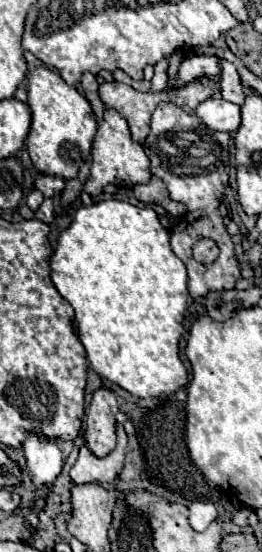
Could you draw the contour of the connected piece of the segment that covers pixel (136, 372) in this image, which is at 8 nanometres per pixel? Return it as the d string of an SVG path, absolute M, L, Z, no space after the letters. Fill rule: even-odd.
M108 199L108 201L100 201L96 205L88 205L88 207L80 207L76 211L74 221L70 223L70 227L66 227L60 237L58 237L58 245L50 257L50 279L56 285L58 293L74 307L76 311L76 323L78 323L78 337L86 349L86 357L88 363L92 365L92 369L100 375L106 377L108 381L120 385L122 389L126 389L130 395L134 397L158 397L162 393L174 393L182 387L186 387L188 383L188 373L184 363L180 361L178 355L178 341L182 335L182 321L184 321L184 311L186 311L186 303L188 303L188 291L186 291L186 267L184 263L172 253L170 249L170 239L168 239L168 231L160 225L158 215L154 209L140 209L134 207L126 201L116 201L116 199Z

